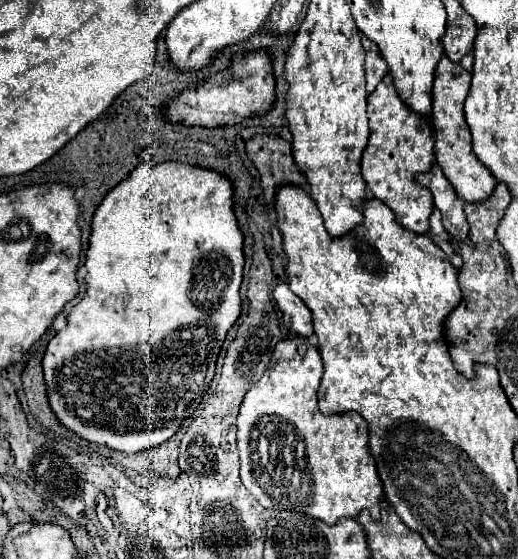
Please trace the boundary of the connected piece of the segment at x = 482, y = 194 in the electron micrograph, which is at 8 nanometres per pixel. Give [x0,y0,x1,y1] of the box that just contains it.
[433,56,497,202]

